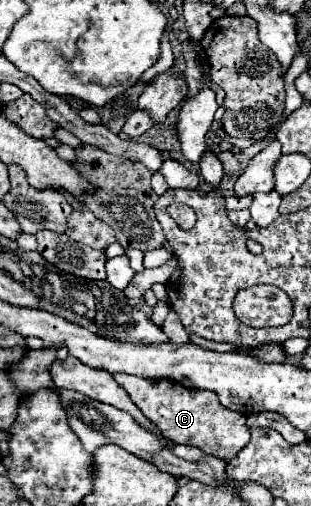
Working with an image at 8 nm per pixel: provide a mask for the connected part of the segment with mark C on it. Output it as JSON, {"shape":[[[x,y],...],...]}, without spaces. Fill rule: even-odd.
{"shape":[[[115,374],[115,380],[127,390],[139,410],[159,426],[165,438],[175,444],[199,446],[205,454],[231,460],[249,442],[245,416],[221,406],[217,394],[211,390],[187,390],[175,380],[145,380],[131,374]]]}

